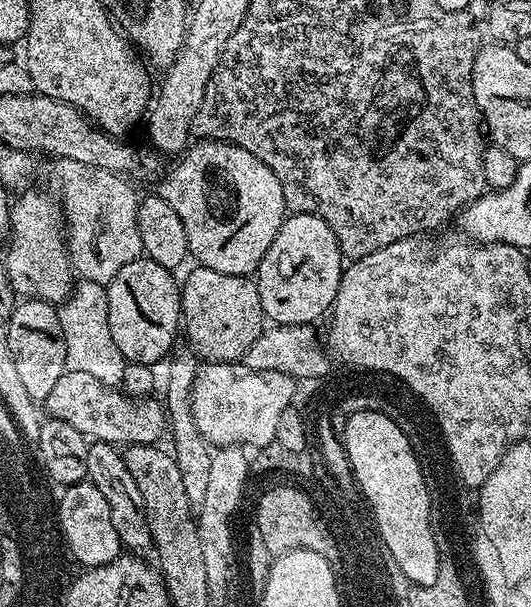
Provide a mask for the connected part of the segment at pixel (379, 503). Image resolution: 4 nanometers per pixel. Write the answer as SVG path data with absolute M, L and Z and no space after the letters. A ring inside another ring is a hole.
M375 414L349 419L347 433L349 463L355 464L365 496L371 497L373 512L379 513L381 536L389 553L408 581L429 587L429 582L435 581L435 545L427 533L427 493L423 493L423 481L419 481L419 469L415 469L415 457L411 457L403 433Z

